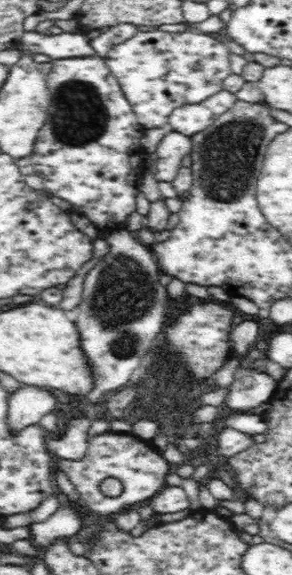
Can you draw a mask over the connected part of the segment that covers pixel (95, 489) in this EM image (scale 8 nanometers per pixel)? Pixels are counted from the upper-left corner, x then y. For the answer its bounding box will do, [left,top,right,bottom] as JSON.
[57,432,172,517]

